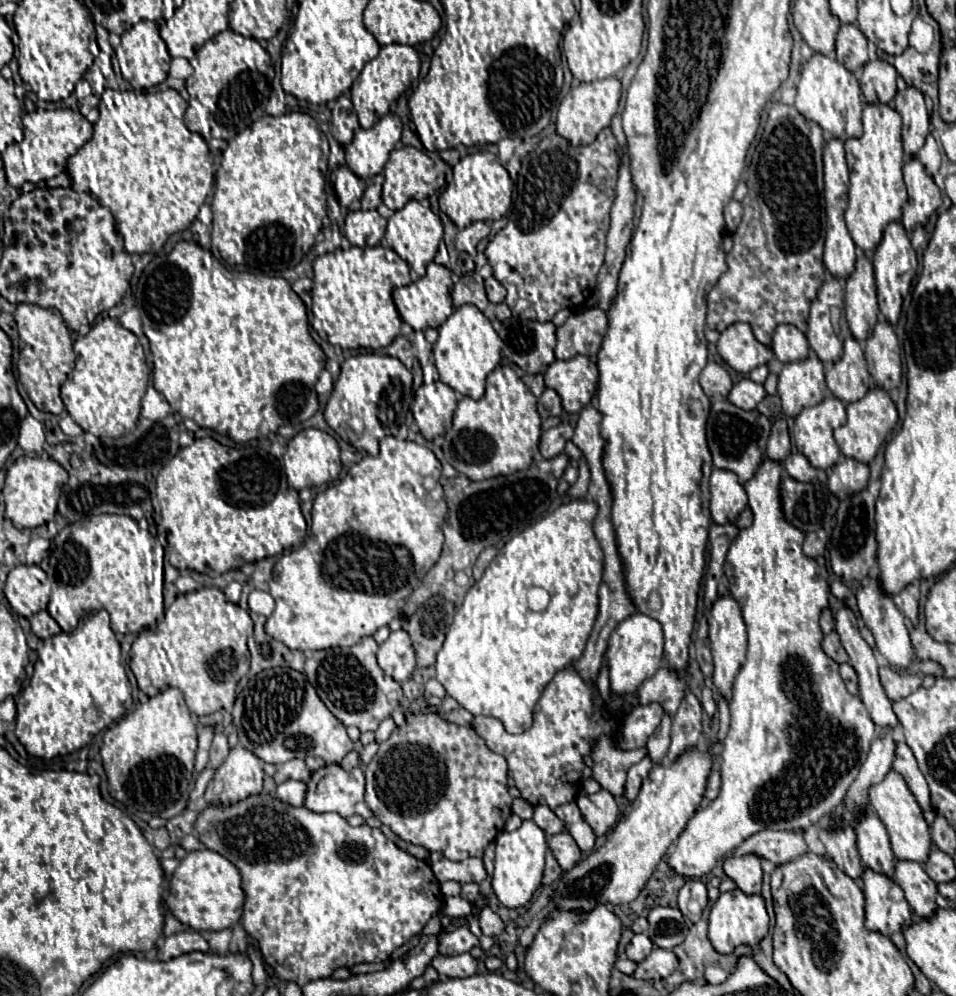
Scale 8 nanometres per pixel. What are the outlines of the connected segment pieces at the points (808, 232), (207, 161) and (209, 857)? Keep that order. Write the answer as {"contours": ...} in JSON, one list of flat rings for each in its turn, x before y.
{"contours":[[[775,102,769,110,769,118,767,118,767,124,765,124,765,130,763,130,763,136,757,144,757,154,755,154,755,160,751,162,749,166,749,180,747,180,747,186,751,186,757,194,756,199,747,196,743,200,743,220,741,224,737,226,735,234,733,234,733,250,727,254,727,272,717,280,717,284,713,286,713,290,709,292,707,296,707,324,709,328,717,330,717,332,723,332,727,326,735,324,735,322,747,322,751,324,753,332,755,332,755,338,763,344,763,346,771,346,771,336,775,332,775,328,779,324,793,324,797,326,801,332,807,330,807,316,809,316,809,306,811,306,811,300,817,296,817,290,819,290,819,284,823,284,825,280,825,268,823,268,823,242,825,242,825,226,827,226,827,220,825,220,825,200,823,200,823,144,827,142,827,136,825,132,809,120,805,120,803,114,797,112,795,106,787,106,787,104,781,104,781,102]],[[171,88,145,94,107,90,101,96,101,116,93,126,93,138,67,162,72,189,77,193,89,192,99,204,115,212,113,216,129,254,159,252,171,234,183,232,191,226,199,208,212,193,213,156,203,136,185,126,185,110,187,102]],[[213,850,189,852,169,882,169,894,165,904,169,912,187,928,195,932,225,930,241,920,245,894,241,890,239,870,221,854]]]}

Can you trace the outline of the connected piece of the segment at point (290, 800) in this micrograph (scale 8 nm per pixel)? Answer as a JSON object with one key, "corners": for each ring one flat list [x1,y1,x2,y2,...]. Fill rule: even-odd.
{"corners":[[287,780,287,782,283,782,283,784,277,786,275,798,279,798,285,804,291,804,291,806,303,806,305,792,307,792,307,786,303,782]]}

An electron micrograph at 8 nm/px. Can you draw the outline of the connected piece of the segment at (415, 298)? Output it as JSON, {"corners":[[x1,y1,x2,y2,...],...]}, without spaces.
{"corners":[[431,262,427,268,427,274,423,278,419,278,417,282,403,286,403,288,395,288,393,290,393,300,395,306,403,318,403,322,407,322,409,326,413,326,415,330,427,330,427,328,437,328,443,324,443,320,447,320,447,316,453,312,453,304,451,304,451,288,453,288,453,280,451,280,451,270,447,270,441,264]]}

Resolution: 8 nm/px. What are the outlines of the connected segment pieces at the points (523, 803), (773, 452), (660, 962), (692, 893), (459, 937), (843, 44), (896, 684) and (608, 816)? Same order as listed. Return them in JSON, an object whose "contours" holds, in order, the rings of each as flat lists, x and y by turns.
{"contours":[[[515,798,511,808,513,808,513,812,515,812,519,818,523,818,523,820,529,820,529,818,533,816,533,806,527,804,527,800,523,800,523,798]],[[775,420,767,444,767,458,773,462,783,462,789,456,789,452,791,452,791,440,789,440,787,424,785,420]],[[655,946,653,952,643,962,639,962,633,976,643,978,643,980,667,978,677,968,677,964,679,964,679,960,673,950,663,950,663,948]],[[687,880,679,890,679,910,691,922,699,922,703,908,707,906,707,886,701,880]],[[461,926,453,932,439,934,439,954,443,956,457,956,463,952,469,952,473,946,479,946,479,940,477,936,471,934,467,926]],[[853,24,841,26,837,34,837,60,851,72,863,68,869,62,867,38,863,36,863,32,857,26]],[[889,666,879,668,881,684,891,700,901,700,909,694,913,694,921,686,921,678,915,674,897,674]],[[599,790,593,796,579,794,577,804,579,804,585,820,591,824,591,828,595,830,597,836,603,836,617,822,619,806,607,790]]]}

